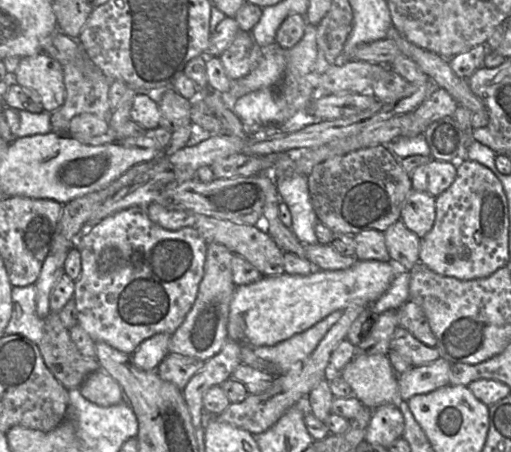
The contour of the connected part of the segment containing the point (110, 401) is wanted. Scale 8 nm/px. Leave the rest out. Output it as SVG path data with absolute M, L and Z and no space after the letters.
M102 370L90 374L79 389L84 398L99 406L108 407L126 401L120 385Z

